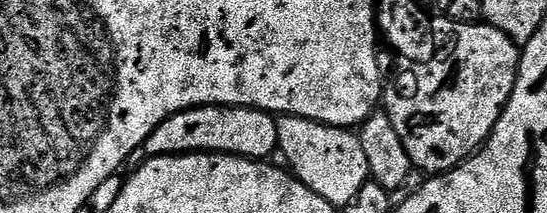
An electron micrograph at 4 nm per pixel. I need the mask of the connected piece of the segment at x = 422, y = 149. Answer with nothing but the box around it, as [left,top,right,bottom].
[383,16,521,176]

